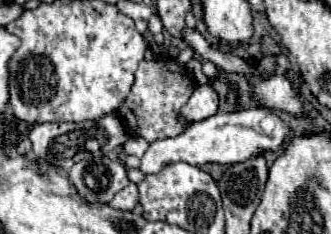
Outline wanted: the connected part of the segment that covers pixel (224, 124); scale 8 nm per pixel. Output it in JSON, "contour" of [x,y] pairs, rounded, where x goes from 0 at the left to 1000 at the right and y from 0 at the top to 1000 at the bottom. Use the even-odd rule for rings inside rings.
{"contour":[[[758,457],[710,483],[656,483],[613,517],[571,534],[553,568],[511,594],[480,594],[450,620],[444,654],[426,671],[426,731],[432,739],[480,739],[498,705],[559,688],[571,705],[625,705],[625,697],[668,697],[704,705],[728,688],[770,679],[782,662],[819,654],[849,637],[855,603],[879,577],[879,543],[861,534],[825,474]]]}

